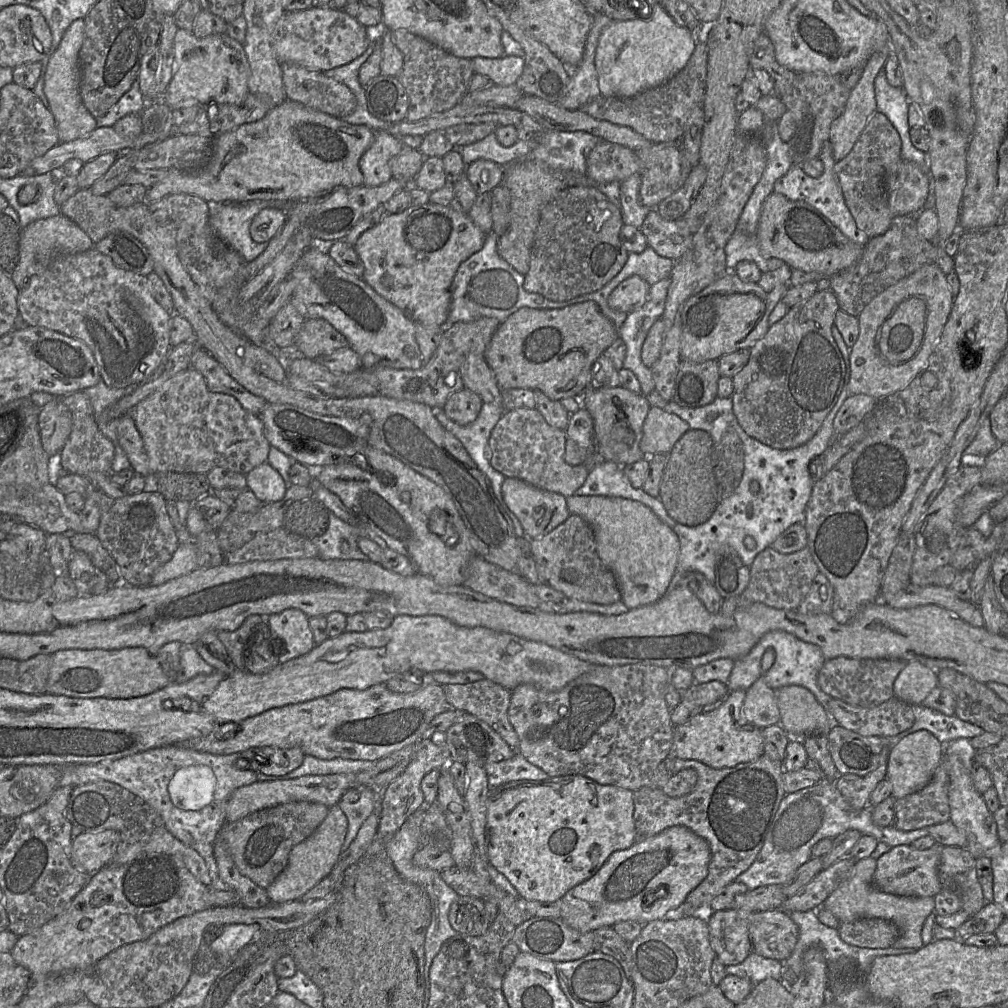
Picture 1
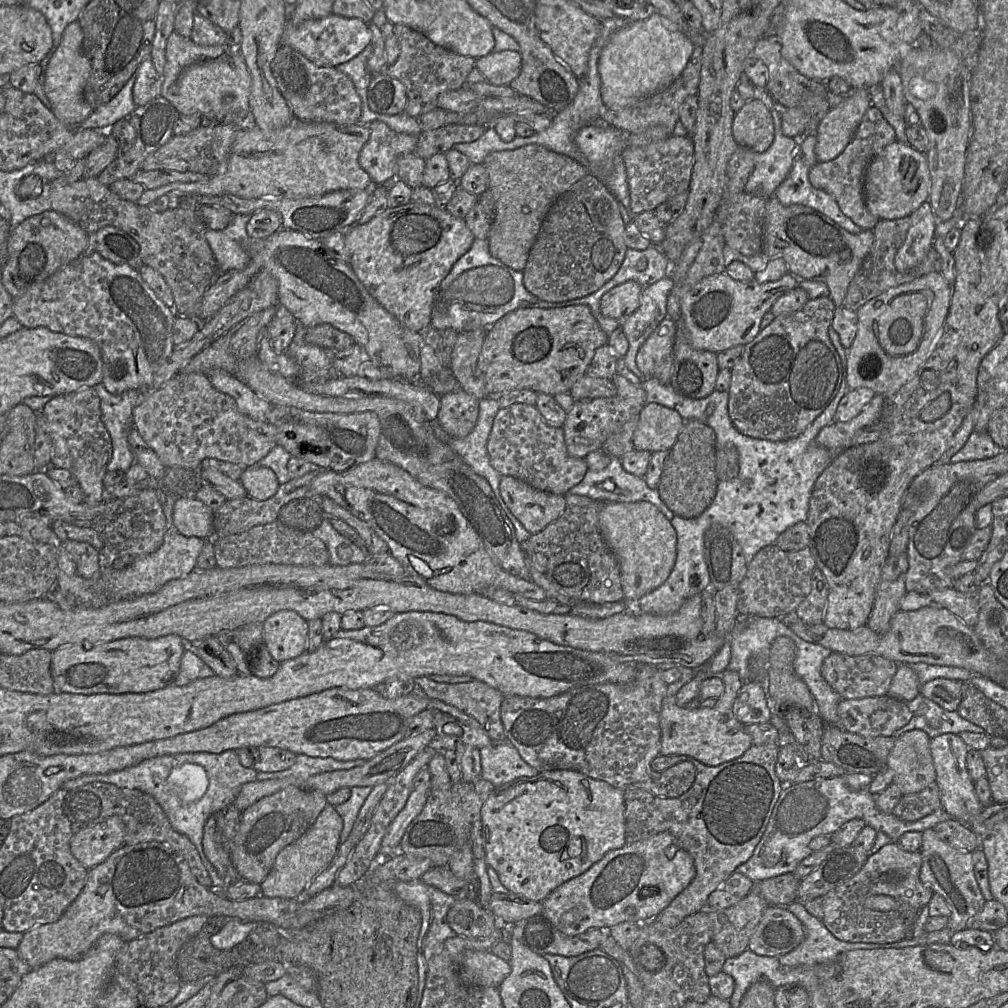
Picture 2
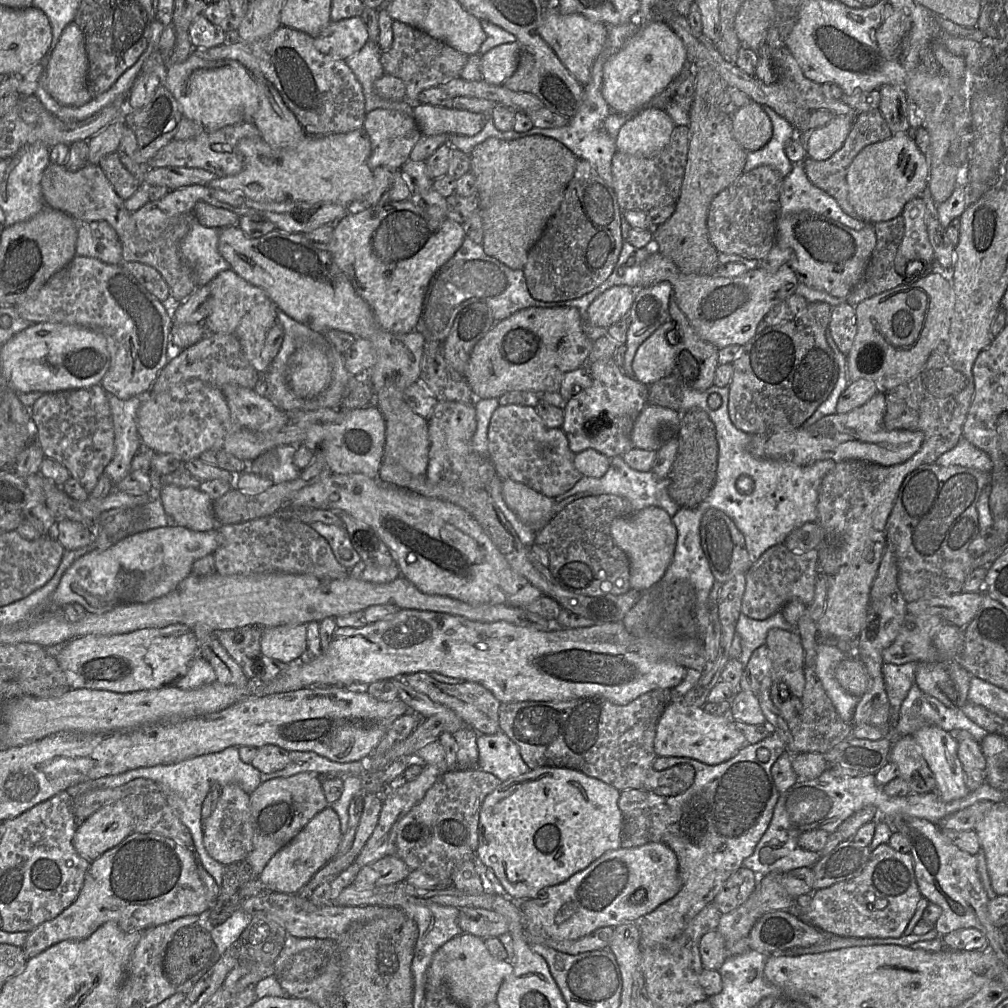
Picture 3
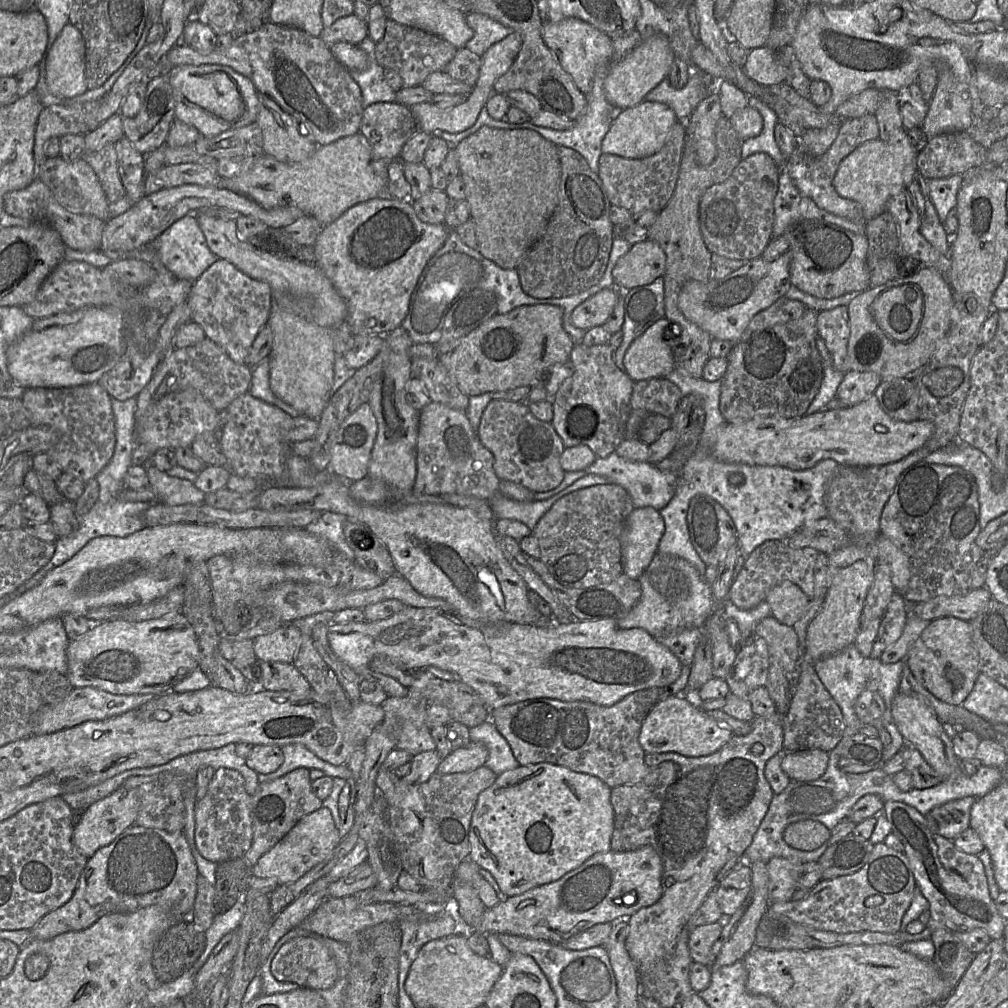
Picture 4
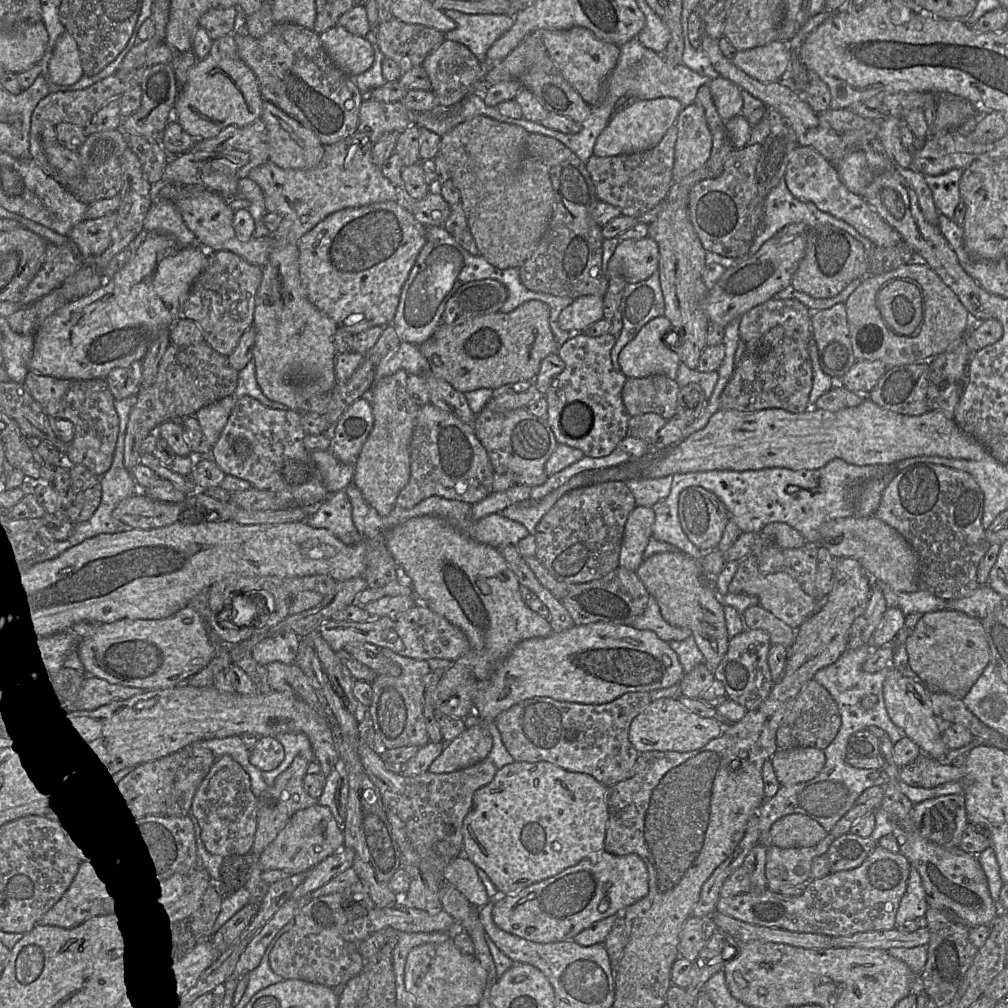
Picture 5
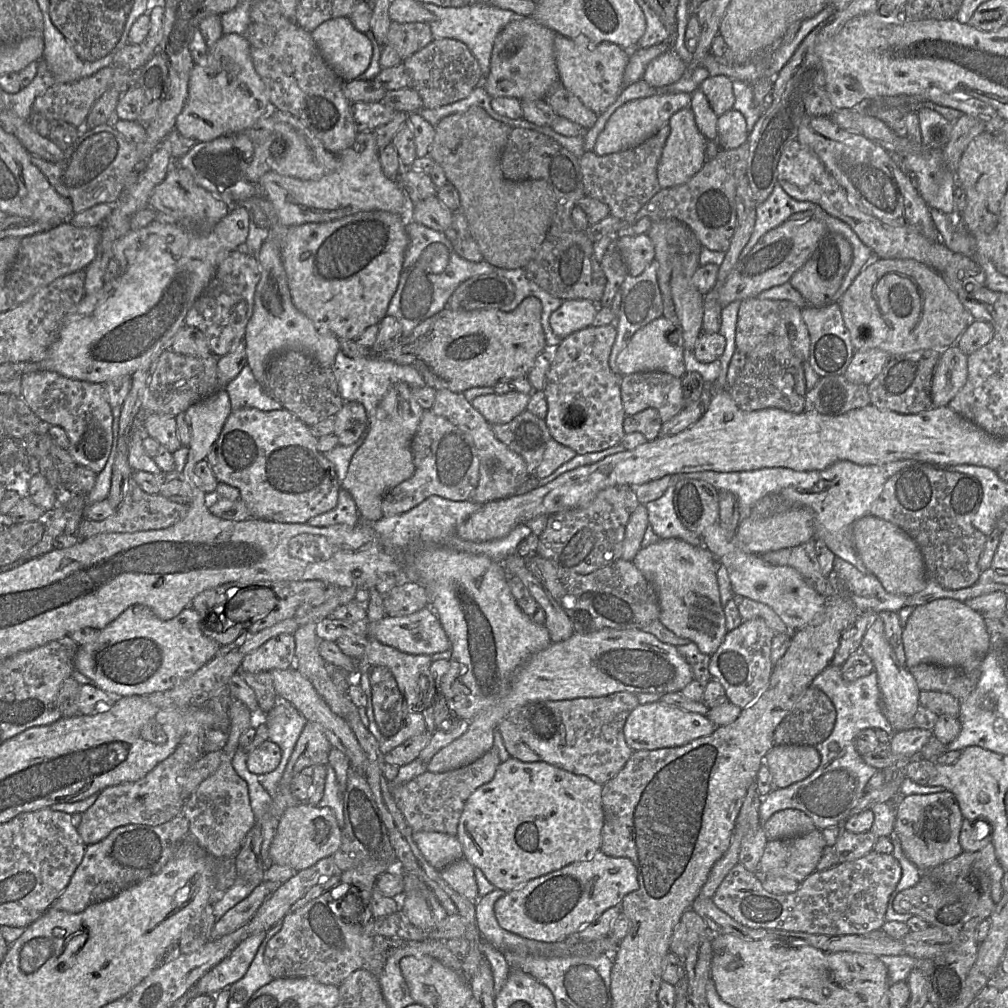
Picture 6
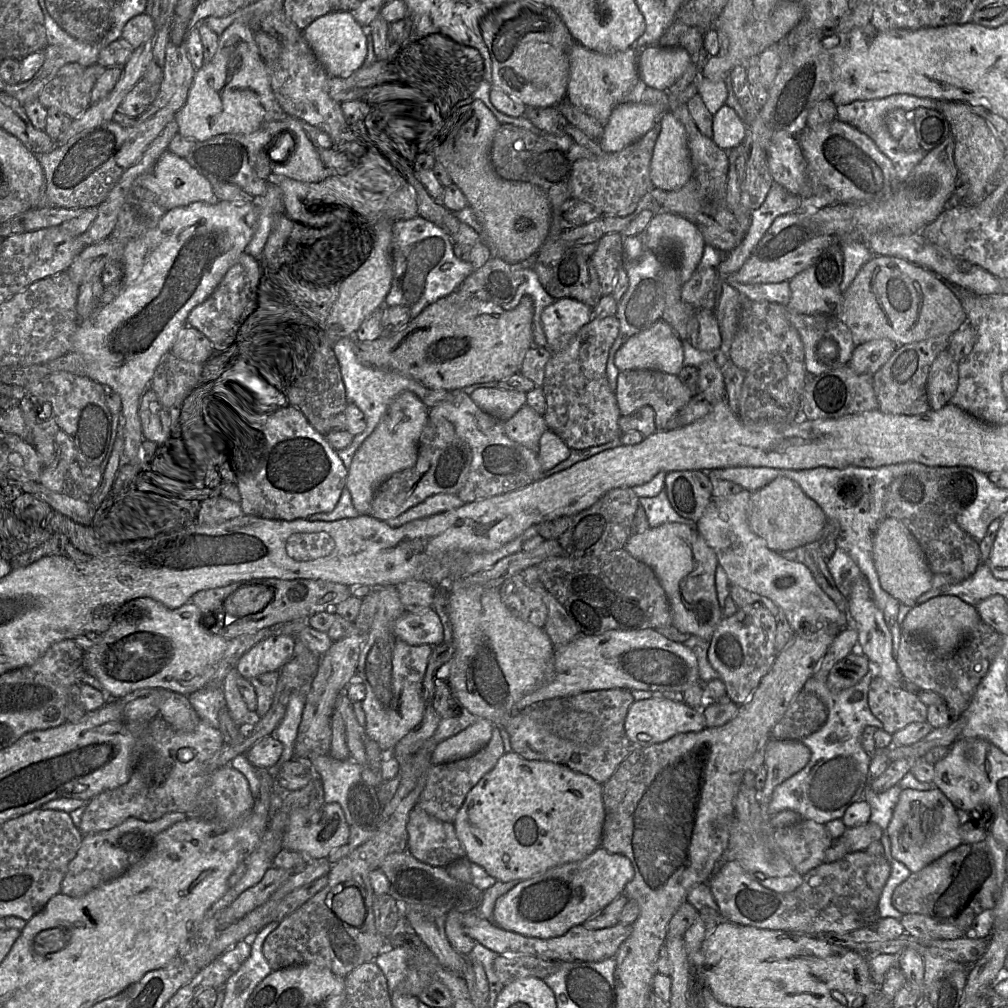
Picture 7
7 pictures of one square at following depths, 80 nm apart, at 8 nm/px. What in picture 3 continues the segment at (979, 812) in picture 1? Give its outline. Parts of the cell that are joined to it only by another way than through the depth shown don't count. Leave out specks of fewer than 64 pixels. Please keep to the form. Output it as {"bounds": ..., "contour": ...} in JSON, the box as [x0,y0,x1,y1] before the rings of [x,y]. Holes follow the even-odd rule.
{"bounds":[912,725,971,802],"contour":[[[935,725],[920,728],[912,734],[936,779],[936,789],[944,802],[966,797],[971,791],[958,758],[958,744],[949,732]]]}

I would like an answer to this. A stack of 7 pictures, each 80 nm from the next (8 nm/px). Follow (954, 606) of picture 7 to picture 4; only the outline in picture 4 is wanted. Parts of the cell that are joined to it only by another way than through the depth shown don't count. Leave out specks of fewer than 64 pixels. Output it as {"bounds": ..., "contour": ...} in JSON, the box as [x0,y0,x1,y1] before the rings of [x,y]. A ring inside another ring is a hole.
{"bounds":[905,616,981,705],"contour":[[[951,616],[938,618],[929,622],[907,653],[905,662],[916,680],[947,704],[962,705],[981,674],[972,634],[969,621]]]}

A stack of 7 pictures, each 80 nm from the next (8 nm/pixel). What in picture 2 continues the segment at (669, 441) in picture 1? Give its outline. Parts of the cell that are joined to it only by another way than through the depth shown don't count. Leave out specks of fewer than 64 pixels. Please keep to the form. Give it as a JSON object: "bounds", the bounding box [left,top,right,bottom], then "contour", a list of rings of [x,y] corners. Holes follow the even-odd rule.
{"bounds":[633,403,684,451],"contour":[[[647,403],[640,413],[633,434],[635,450],[670,451],[684,427],[682,416],[671,408],[656,403]]]}

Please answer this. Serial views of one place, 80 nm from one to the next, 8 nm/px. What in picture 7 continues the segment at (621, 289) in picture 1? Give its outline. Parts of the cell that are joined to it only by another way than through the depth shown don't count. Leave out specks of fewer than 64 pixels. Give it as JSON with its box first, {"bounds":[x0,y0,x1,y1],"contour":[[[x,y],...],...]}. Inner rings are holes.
{"bounds":[541,298,593,354],"contour":[[[559,298],[541,314],[547,348],[554,354],[566,347],[574,334],[592,319],[593,308],[573,298]]]}

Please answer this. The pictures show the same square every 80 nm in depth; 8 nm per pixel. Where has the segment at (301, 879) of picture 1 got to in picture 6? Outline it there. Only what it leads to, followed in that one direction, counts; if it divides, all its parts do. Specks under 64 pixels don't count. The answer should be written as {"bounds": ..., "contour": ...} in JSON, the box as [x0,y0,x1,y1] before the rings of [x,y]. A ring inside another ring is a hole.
{"bounds":[269,802,342,872],"contour":[[[299,802],[287,808],[282,816],[269,849],[271,862],[288,866],[296,872],[314,865],[322,858],[332,856],[342,843],[341,828],[333,810]]]}

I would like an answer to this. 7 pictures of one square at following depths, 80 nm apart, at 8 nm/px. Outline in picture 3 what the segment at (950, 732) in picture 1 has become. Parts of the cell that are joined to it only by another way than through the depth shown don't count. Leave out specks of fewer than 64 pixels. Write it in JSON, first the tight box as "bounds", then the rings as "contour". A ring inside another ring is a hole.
{"bounds":[895,684,990,741],"contour":[[[914,684],[901,705],[900,718],[895,722],[895,735],[897,738],[912,735],[928,725],[938,726],[947,732],[966,730],[977,741],[990,734],[969,719],[961,709],[945,706]]]}

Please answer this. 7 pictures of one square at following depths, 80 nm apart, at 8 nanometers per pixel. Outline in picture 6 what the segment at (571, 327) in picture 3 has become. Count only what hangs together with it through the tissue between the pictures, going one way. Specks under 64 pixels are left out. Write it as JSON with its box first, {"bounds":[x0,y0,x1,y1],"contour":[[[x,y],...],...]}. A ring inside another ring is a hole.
{"bounds":[375,296,547,393],"contour":[[[532,296],[526,297],[519,306],[511,312],[504,312],[500,309],[480,309],[461,312],[445,307],[438,314],[420,323],[409,335],[403,336],[402,333],[402,339],[394,348],[375,357],[384,358],[399,365],[409,365],[414,367],[422,376],[425,384],[433,388],[435,391],[447,389],[455,393],[463,393],[464,391],[474,387],[494,387],[500,382],[509,381],[519,377],[526,377],[530,369],[533,367],[536,357],[547,348],[545,333],[541,324],[541,314],[541,301]]]}

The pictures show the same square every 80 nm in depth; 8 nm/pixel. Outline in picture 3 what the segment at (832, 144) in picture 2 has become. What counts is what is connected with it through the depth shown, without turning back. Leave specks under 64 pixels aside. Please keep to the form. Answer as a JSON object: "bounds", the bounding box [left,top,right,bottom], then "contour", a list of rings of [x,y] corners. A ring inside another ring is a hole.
{"bounds":[806,113,856,159],"contour":[[[855,113],[834,116],[826,125],[810,131],[806,145],[807,158],[829,159],[843,146],[856,116]]]}

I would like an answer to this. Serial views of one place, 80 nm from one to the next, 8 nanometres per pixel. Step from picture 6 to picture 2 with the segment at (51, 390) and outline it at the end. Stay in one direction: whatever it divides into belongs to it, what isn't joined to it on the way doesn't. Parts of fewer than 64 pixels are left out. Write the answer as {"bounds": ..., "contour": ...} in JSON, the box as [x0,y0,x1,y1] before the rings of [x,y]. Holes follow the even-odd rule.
{"bounds":[37,388,112,506],"contour":[[[84,388],[75,392],[53,396],[38,412],[37,428],[41,427],[52,439],[51,465],[69,470],[77,479],[83,494],[83,502],[95,506],[106,499],[103,479],[107,473],[107,466],[112,457],[112,440],[102,418],[100,399],[91,388]]]}

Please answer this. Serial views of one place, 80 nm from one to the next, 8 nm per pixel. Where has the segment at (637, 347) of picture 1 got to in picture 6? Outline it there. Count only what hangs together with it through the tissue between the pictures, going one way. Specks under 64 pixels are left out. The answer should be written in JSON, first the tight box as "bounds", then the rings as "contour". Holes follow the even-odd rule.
{"bounds":[609,259,663,375],"contour":[[[654,259],[650,265],[639,275],[627,274],[621,287],[621,306],[617,316],[617,336],[610,353],[609,365],[613,373],[621,375],[617,365],[617,355],[627,345],[632,336],[653,320],[663,316],[663,302],[657,279],[658,264]]]}

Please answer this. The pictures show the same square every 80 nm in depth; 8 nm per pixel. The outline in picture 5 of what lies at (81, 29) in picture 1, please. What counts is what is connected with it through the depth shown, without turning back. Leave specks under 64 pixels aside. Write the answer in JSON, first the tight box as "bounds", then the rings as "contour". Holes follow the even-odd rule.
{"bounds":[49,30,84,86],"contour":[[[65,30],[57,39],[49,62],[51,82],[56,86],[70,86],[84,75],[78,45]]]}

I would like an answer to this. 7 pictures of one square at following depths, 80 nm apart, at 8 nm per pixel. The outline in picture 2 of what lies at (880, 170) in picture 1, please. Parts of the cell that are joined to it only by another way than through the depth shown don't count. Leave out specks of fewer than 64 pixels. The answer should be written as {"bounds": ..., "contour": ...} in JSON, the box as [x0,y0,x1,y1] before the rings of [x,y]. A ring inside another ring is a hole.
{"bounds":[809,106,897,230],"contour":[[[871,106],[865,112],[853,138],[836,158],[827,162],[817,162],[809,170],[809,180],[818,189],[832,195],[841,211],[863,230],[873,230],[880,221],[866,207],[864,197],[864,176],[869,163],[888,145],[897,141],[894,128],[882,112]]]}

